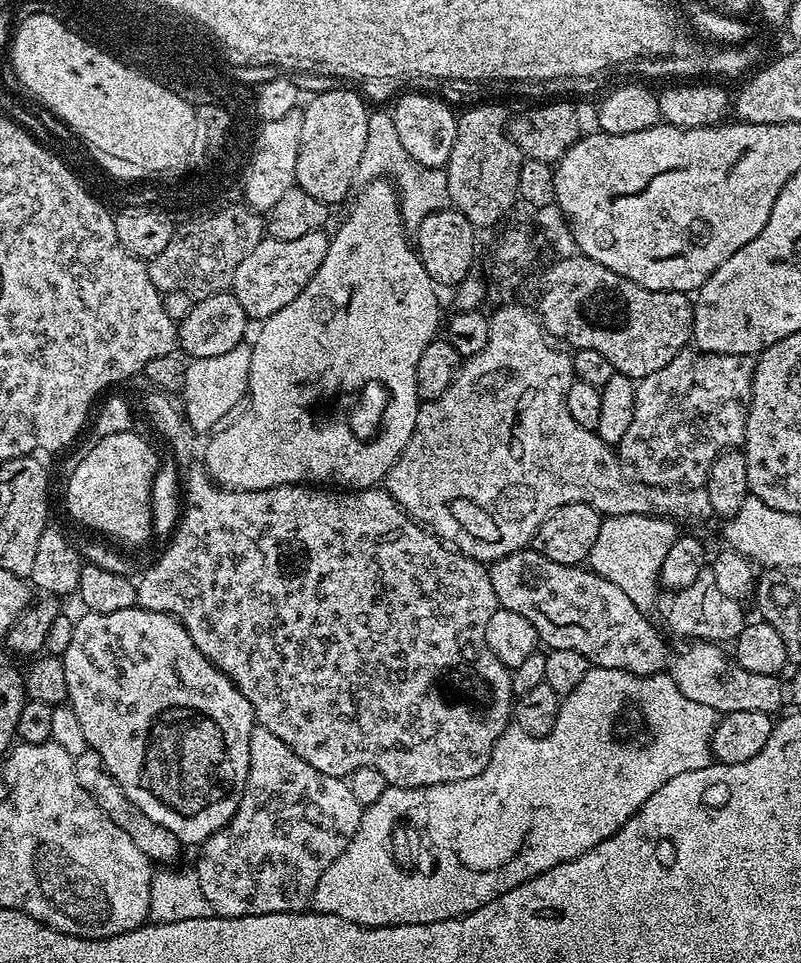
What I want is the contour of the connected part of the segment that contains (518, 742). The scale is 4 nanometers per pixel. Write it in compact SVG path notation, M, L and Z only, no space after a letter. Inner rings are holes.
M589 667L586 678L582 678L582 682L578 682L578 686L569 696L563 697L556 725L554 730L550 730L550 734L531 736L526 734L526 730L509 726L502 734L502 738L498 738L490 762L486 766L486 770L482 770L482 774L478 774L474 778L466 778L458 782L439 784L429 788L394 788L389 786L382 794L382 798L378 798L378 802L367 805L360 813L360 825L350 846L346 846L346 850L342 850L342 854L337 860L330 862L330 870L326 870L326 874L322 874L322 878L318 878L318 886L312 895L311 911L334 914L338 918L346 918L350 922L361 924L367 928L394 926L395 924L429 924L443 920L457 920L459 916L470 914L474 910L486 906L486 902L494 902L494 898L514 890L519 884L524 884L530 878L534 878L562 862L570 862L574 858L586 854L586 850L598 846L603 840L613 836L642 806L642 802L646 802L646 798L650 798L650 794L662 790L662 786L666 786L666 782L670 782L670 778L678 778L678 774L690 770L702 770L706 765L713 763L712 735L716 729L717 719L717 712L710 710L710 706L702 706L702 702L690 702L690 698L686 698L686 694L682 694L682 690L678 690L671 675L636 676L633 672L623 672L613 668ZM408 812L420 812L420 824L416 824L416 828L420 828L420 832L416 832L416 836L420 836L420 840L416 840L416 844L436 844L436 848L420 848L420 852L412 852L412 856L408 856L408 852L400 852L400 848L404 848L404 844L396 844L396 840L392 840L392 836L404 836L404 828L408 828L408 824L404 824L404 816L408 816Z

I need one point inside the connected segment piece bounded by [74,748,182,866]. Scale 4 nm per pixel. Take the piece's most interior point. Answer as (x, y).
(160, 846)

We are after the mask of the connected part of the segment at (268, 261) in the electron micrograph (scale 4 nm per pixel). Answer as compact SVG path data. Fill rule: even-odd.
M327 231L311 232L303 238L294 238L291 242L282 242L265 238L242 262L235 271L236 285L232 289L232 295L238 298L242 310L246 310L249 321L263 322L268 317L278 314L282 306L290 306L302 290L318 274L318 266L322 266L322 258L326 258L326 250L330 236Z

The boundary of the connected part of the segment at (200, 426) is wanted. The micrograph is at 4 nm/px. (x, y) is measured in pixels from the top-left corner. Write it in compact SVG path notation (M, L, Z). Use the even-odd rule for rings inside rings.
M242 343L234 346L234 350L226 350L226 354L214 354L214 358L187 361L184 369L186 382L182 397L185 416L196 434L211 433L214 422L218 422L218 418L228 413L239 400L247 397L251 357L251 347L247 343Z

